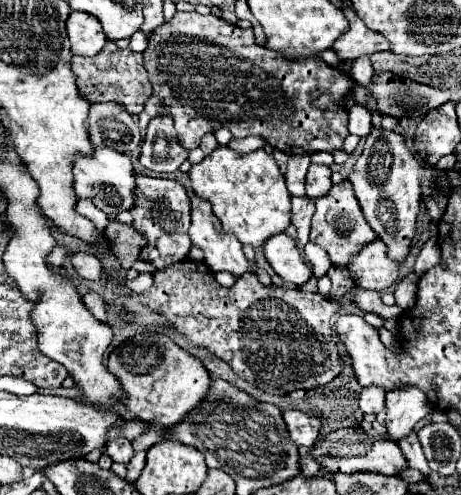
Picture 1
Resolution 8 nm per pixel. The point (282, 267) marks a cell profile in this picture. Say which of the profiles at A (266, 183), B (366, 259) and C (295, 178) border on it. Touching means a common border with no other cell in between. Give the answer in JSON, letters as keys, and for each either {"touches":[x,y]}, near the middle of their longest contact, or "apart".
{"A":{"touches":[273,237]},"B":"apart","C":"apart"}

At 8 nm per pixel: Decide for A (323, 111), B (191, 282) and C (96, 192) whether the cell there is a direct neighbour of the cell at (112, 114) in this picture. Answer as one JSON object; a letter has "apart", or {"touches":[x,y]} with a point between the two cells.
{"A":{"touches":[138,123]},"B":"apart","C":{"touches":[114,149]}}

